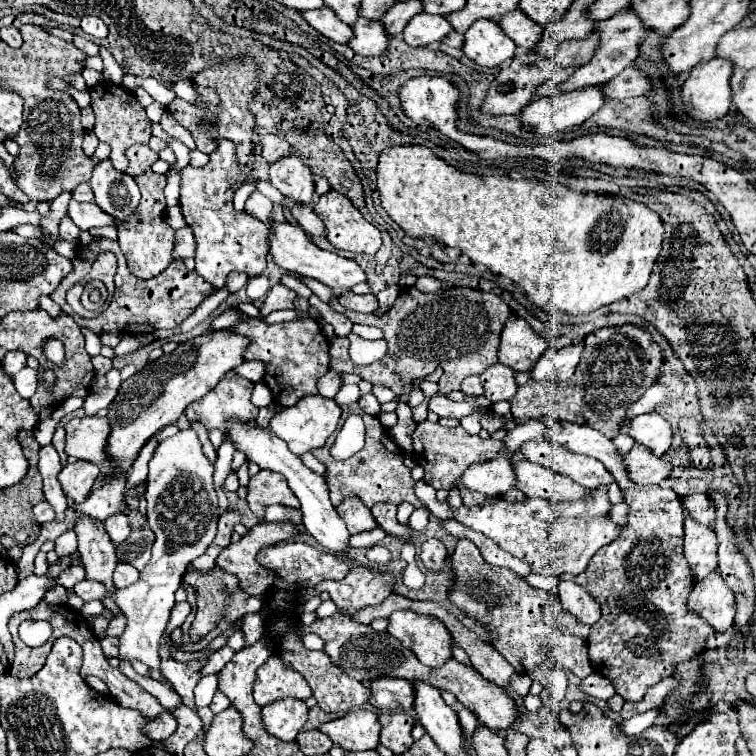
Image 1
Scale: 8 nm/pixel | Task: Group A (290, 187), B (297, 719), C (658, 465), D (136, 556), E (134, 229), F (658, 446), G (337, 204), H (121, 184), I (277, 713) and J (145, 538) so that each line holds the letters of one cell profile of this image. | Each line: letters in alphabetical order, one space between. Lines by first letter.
A
B I
C
D J
E
F
G
H

